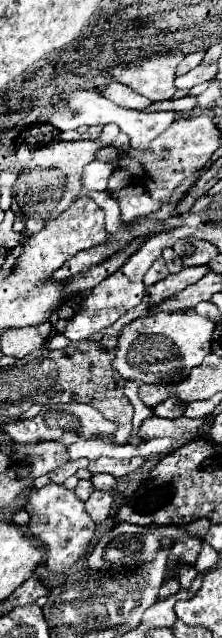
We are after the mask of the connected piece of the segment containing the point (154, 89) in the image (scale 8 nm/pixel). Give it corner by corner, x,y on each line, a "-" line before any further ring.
173,53
173,55
157,55
151,59
149,65
121,65
121,83
131,87
135,93
149,97
151,101
163,101
173,99
175,91
175,69
181,63
185,53

